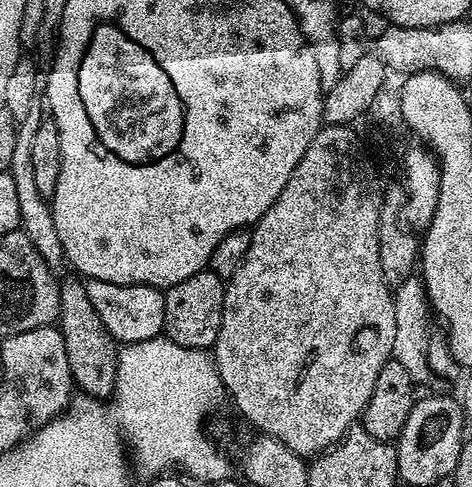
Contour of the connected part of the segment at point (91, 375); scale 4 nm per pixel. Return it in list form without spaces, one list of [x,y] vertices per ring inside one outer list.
[[[79,278],[60,283],[60,317],[58,326],[66,341],[66,357],[70,357],[73,384],[93,399],[107,401],[113,398],[118,377],[120,347],[116,338],[102,325],[102,317],[90,305],[84,283]]]

